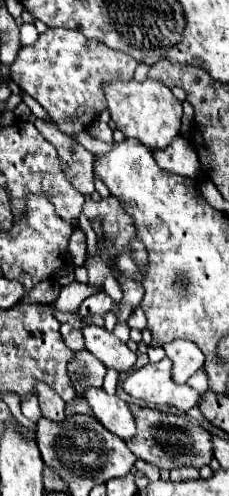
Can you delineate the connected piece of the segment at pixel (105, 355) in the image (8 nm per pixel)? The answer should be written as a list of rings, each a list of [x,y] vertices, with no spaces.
[[[88,325],[82,329],[86,349],[96,355],[108,369],[116,369],[118,373],[126,373],[136,363],[136,353],[132,353],[126,343],[118,341],[104,327]]]

